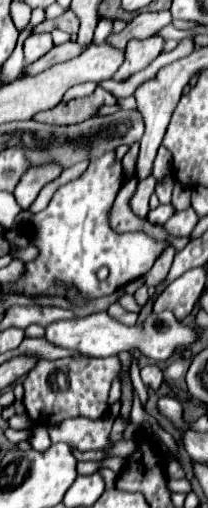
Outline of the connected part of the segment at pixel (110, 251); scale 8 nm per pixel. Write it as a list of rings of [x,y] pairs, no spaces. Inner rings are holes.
[[[109,152],[107,156],[93,160],[81,178],[55,192],[49,206],[31,220],[31,226],[35,228],[31,244],[39,248],[39,256],[37,260],[27,262],[27,276],[19,280],[19,292],[31,292],[31,296],[61,294],[61,288],[53,284],[53,280],[61,280],[65,284],[75,284],[83,298],[101,298],[151,270],[165,244],[155,242],[141,232],[117,234],[107,224],[107,212],[121,184],[121,162],[115,162],[115,152]],[[103,266],[109,266],[109,278],[99,282],[95,274]]]

